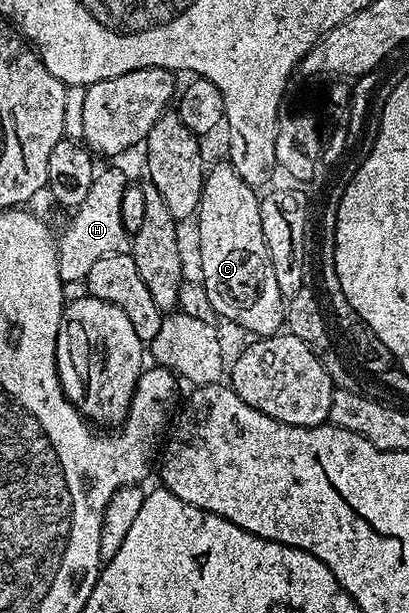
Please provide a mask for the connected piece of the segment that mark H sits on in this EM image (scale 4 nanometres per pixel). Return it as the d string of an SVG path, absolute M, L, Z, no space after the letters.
M103 168L96 174L88 196L74 210L73 219L68 223L62 235L58 236L58 276L63 283L78 283L86 280L91 266L102 257L128 254L131 235L123 221L123 199L127 187L127 177L119 169Z

